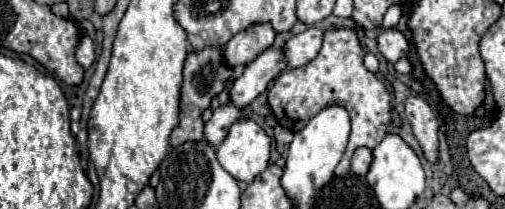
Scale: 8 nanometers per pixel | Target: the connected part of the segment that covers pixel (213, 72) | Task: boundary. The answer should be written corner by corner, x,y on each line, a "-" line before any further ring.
204,48
200,52
192,52
186,58
186,68
184,68
184,84
182,84
182,102
180,102
180,124
172,130
170,144
180,146
182,142
198,142
202,140
204,132
204,122
202,122
202,112
208,108
210,100
220,94
232,76
232,68
224,64
222,50
220,48

